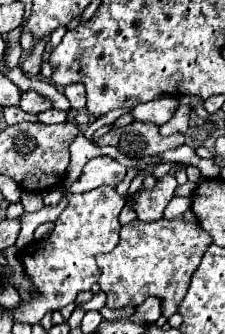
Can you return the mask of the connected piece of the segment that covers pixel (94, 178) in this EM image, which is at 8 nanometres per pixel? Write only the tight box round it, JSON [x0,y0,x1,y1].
[62,156,126,194]

